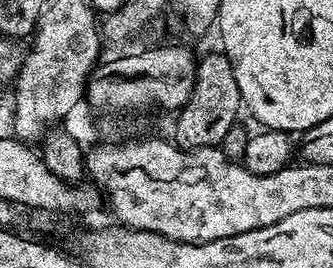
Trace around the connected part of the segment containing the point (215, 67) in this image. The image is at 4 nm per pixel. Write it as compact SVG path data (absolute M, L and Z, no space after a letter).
M223 52L216 53L209 54L206 58L202 57L198 61L195 88L191 92L187 104L182 106L176 115L176 118L178 117L177 123L173 126L171 138L183 150L198 150L208 146L220 147L221 141L227 135L227 130L231 128L233 122L238 121L240 114L237 113L242 113L243 103L241 101L241 93L239 92L239 84L235 84L235 68L231 64L229 57Z

